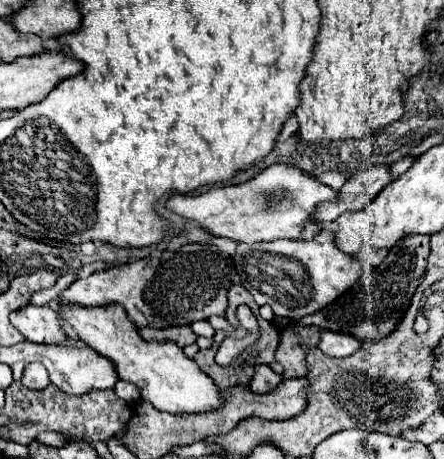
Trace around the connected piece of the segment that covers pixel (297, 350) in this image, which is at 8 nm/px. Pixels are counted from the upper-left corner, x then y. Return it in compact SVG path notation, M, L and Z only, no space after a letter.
M286 325L280 331L282 341L278 343L276 361L284 367L284 379L292 377L306 377L306 347L318 345L320 329L314 325Z

